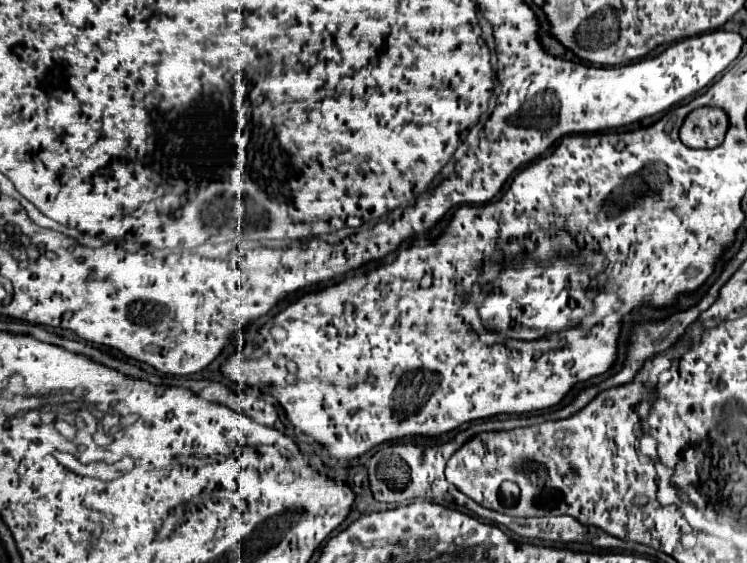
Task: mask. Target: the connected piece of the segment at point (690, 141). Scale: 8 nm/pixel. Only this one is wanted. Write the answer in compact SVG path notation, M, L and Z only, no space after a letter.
M704 107L704 109L696 109L692 111L682 129L680 129L680 139L684 145L688 147L716 147L720 145L720 141L724 141L724 133L728 129L728 117L722 109L712 109L712 107Z

